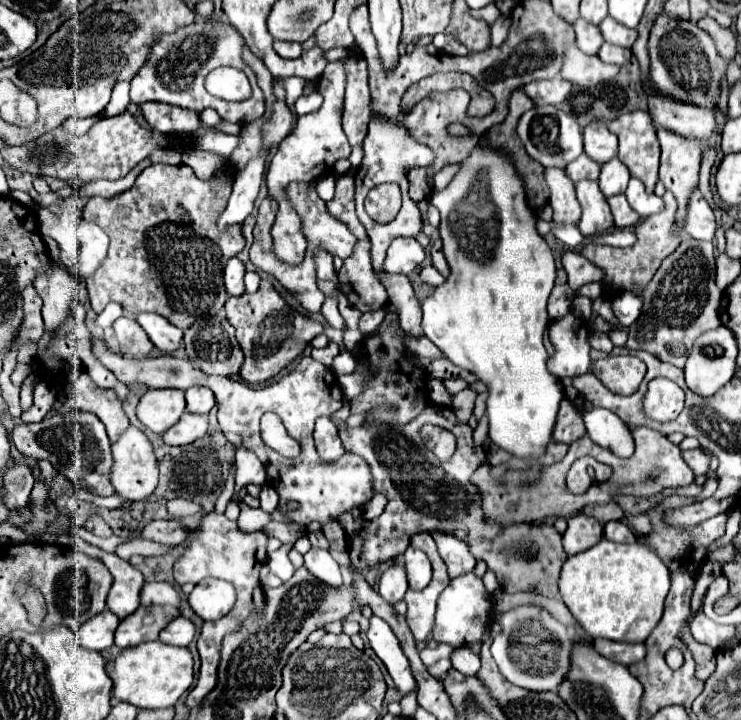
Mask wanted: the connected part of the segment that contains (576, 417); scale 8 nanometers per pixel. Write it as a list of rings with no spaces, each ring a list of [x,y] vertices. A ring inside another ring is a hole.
[[[565,398],[565,400],[561,402],[561,408],[559,408],[559,414],[557,414],[557,422],[555,422],[555,428],[553,428],[551,438],[553,438],[555,442],[571,444],[571,442],[579,440],[583,434],[585,434],[583,416],[581,416],[581,412]]]

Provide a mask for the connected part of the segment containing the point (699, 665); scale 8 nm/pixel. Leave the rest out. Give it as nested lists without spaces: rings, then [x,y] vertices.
[[[689,626],[681,628],[681,640],[687,644],[687,648],[693,654],[697,678],[702,681],[707,680],[709,674],[715,670],[715,654],[713,654],[711,646],[703,646],[703,644],[695,642],[693,636],[691,636],[691,632],[689,632]]]

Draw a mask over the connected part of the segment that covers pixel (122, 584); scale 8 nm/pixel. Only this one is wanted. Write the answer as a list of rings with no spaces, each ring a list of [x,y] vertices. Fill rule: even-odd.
[[[43,534],[41,542],[49,542],[49,544],[57,542],[57,544],[63,544],[63,546],[73,546],[79,552],[85,552],[89,556],[99,558],[115,578],[115,582],[109,590],[109,596],[107,596],[107,608],[119,618],[125,618],[125,616],[129,616],[137,610],[139,592],[141,592],[141,586],[143,586],[145,580],[143,580],[143,574],[137,568],[133,568],[129,562],[125,562],[119,556],[115,556],[111,552],[105,552],[97,546],[91,546],[91,544],[83,542],[81,538],[73,540],[71,536]]]

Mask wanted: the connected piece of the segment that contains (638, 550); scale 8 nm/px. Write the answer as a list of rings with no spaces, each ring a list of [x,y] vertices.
[[[605,538],[599,544],[595,544],[593,548],[569,556],[559,574],[559,594],[565,602],[565,606],[571,610],[573,618],[585,630],[585,634],[593,640],[607,638],[607,640],[629,642],[629,644],[645,642],[645,638],[659,624],[669,586],[671,586],[671,578],[669,578],[667,566],[655,552],[645,548],[645,544],[641,544],[641,542],[617,544],[617,542],[609,542]]]

